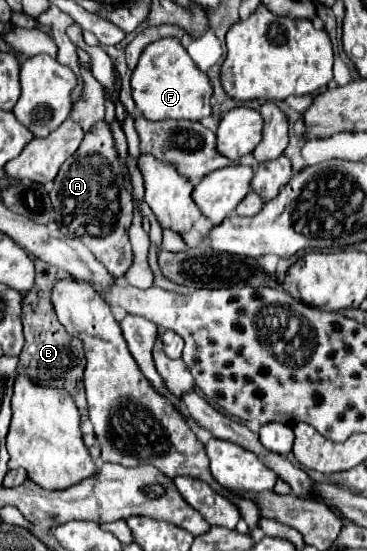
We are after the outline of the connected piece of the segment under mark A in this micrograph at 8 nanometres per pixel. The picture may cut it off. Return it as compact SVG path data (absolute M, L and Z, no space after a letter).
M98 122L82 140L74 156L70 156L50 190L50 200L54 208L54 220L66 236L82 240L82 244L96 256L106 270L120 278L132 266L132 246L128 240L128 228L134 216L132 196L124 186L122 168L116 160L114 138L106 122Z

